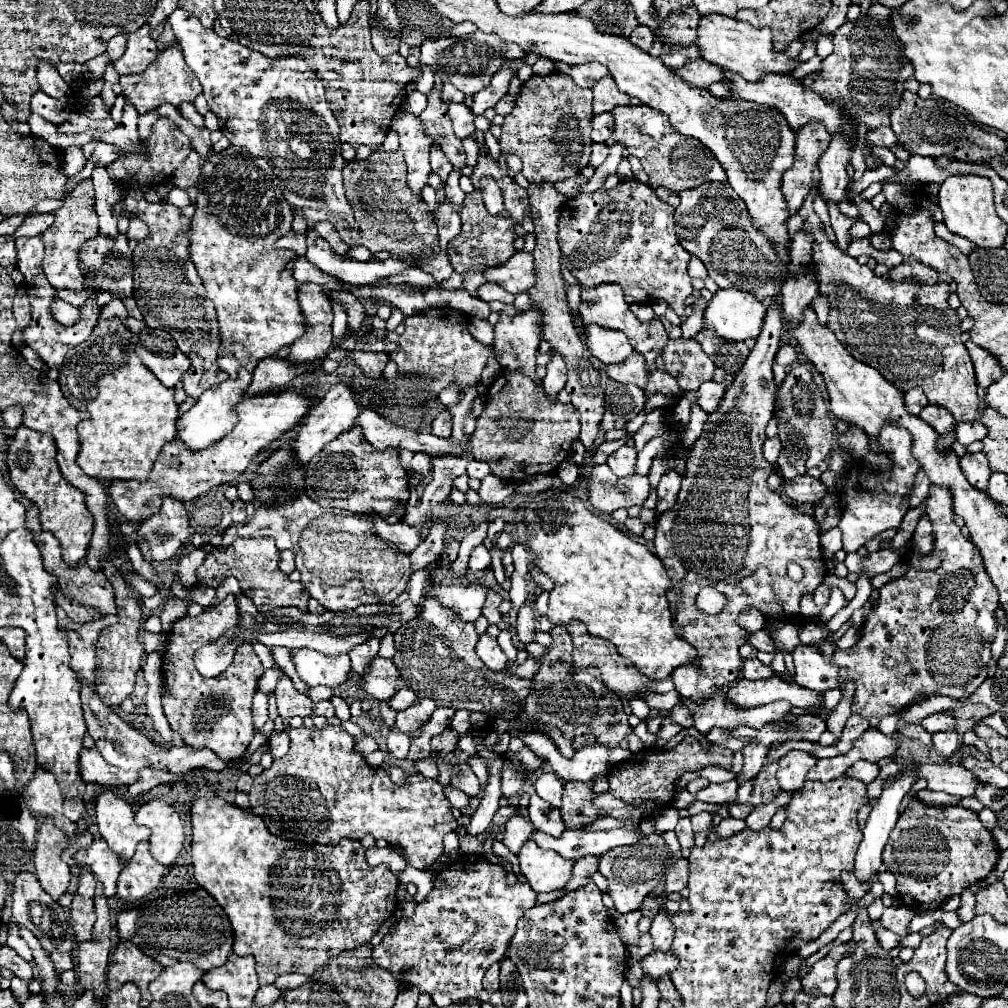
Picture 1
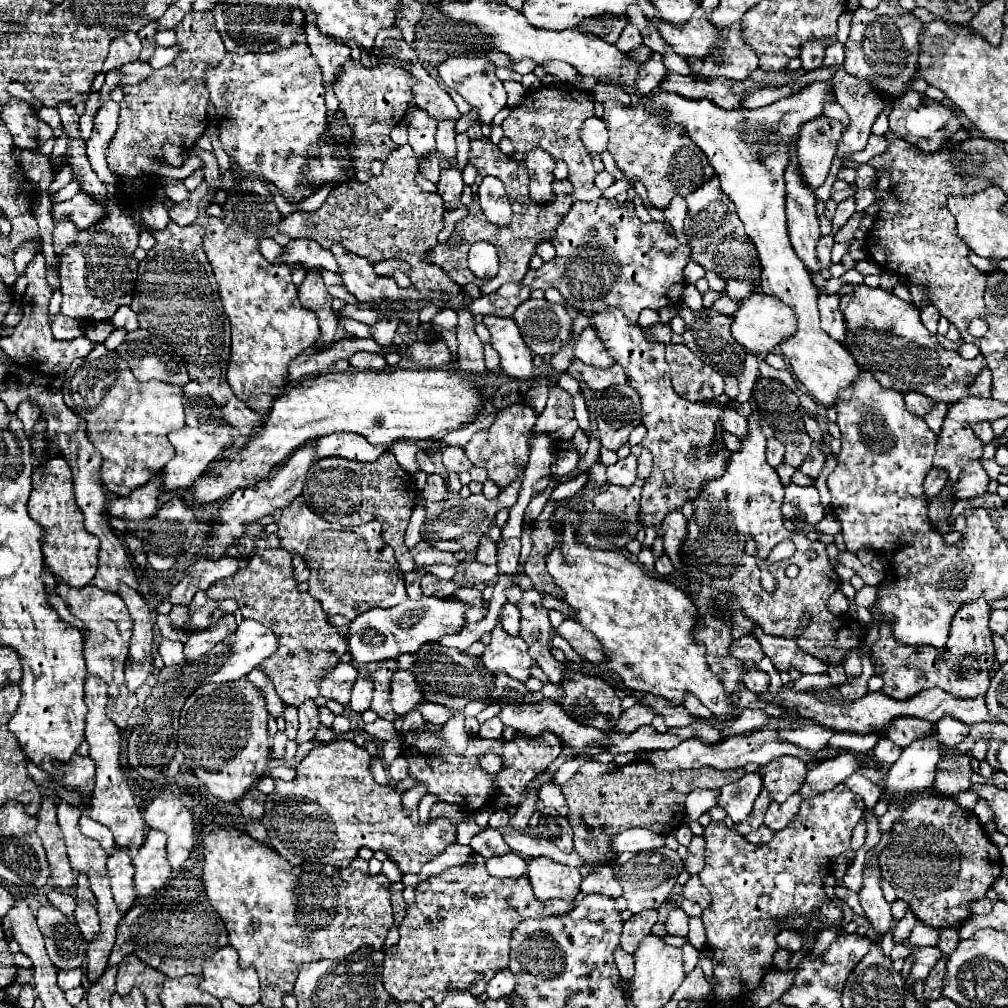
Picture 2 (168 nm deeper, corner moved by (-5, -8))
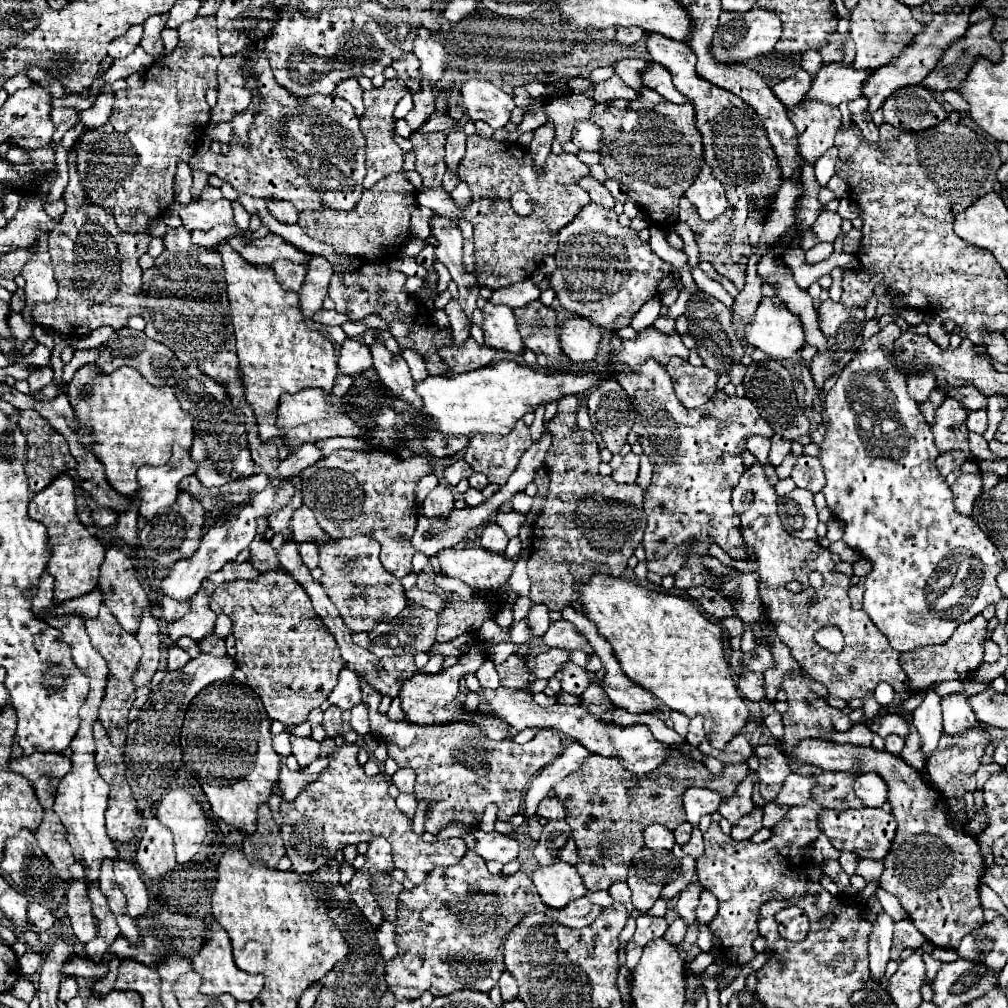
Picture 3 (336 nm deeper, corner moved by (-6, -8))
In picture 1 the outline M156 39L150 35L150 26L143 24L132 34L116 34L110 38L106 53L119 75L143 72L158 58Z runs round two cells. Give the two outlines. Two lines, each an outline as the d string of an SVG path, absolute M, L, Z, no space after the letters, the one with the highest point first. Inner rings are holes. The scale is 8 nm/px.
M143 24L136 32L128 34L125 55L113 61L114 69L119 75L143 72L158 58L156 39L150 35L150 26Z
M116 34L110 38L106 53L109 54L108 56L112 61L119 60L119 58L125 55L125 50L128 44L128 35L127 34Z

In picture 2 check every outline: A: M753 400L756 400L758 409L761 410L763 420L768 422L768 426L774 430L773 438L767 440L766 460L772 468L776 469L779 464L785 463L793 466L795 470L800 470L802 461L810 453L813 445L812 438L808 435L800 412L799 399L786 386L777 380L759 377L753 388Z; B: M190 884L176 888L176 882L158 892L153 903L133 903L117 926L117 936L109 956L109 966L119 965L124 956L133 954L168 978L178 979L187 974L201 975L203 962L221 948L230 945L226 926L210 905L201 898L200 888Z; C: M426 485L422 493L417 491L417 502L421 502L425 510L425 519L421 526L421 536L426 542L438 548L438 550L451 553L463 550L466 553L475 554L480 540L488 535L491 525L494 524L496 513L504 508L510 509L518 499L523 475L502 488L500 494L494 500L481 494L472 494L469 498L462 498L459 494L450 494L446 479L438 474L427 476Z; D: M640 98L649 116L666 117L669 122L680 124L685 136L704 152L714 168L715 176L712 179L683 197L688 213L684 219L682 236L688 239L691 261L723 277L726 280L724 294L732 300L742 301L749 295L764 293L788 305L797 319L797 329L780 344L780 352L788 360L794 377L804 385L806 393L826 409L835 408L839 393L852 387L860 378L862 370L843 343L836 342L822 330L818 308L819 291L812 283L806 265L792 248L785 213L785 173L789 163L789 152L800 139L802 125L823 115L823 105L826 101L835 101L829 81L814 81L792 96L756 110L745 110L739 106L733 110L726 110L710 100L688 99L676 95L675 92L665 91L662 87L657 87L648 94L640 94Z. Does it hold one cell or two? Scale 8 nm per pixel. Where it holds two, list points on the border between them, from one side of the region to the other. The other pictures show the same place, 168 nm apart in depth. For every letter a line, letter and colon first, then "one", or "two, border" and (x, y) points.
A: two, border (775, 436), (784, 447), (783, 462)
B: one
C: two, border (420, 495), (434, 501), (450, 495)
D: two, border (716, 174), (719, 186), (735, 206), (740, 223), (755, 246), (760, 264), (761, 292)

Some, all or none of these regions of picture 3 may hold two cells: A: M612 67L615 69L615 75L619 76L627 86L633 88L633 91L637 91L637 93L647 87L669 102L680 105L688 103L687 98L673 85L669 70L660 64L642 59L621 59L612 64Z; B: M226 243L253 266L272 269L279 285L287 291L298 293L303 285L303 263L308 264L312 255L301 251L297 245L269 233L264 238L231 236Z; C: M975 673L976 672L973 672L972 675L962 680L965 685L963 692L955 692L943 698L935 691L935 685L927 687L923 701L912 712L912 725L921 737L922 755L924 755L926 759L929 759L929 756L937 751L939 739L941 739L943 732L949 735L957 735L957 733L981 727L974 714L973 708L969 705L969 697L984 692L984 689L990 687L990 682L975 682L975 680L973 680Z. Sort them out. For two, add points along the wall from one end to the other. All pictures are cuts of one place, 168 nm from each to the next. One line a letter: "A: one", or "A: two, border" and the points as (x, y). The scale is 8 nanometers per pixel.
A: two, border (651, 63), (640, 72), (641, 82), (644, 86)
B: two, border (302, 264), (279, 258), (267, 266)
C: two, border (942, 698), (941, 718), (944, 731)

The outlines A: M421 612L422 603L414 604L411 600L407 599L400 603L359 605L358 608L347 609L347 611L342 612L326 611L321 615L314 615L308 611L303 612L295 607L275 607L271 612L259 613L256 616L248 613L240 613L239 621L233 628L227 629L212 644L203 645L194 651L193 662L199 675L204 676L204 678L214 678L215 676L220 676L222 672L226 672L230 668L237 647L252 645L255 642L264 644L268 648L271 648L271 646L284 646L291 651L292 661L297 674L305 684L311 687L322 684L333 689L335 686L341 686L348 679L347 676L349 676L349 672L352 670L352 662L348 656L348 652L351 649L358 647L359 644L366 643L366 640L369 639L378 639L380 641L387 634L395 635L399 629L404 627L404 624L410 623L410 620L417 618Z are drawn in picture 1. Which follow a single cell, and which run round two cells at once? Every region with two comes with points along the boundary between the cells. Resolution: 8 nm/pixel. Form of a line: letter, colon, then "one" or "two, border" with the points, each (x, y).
A: two, border (291, 651), (298, 647), (308, 647), (325, 654), (347, 653)

